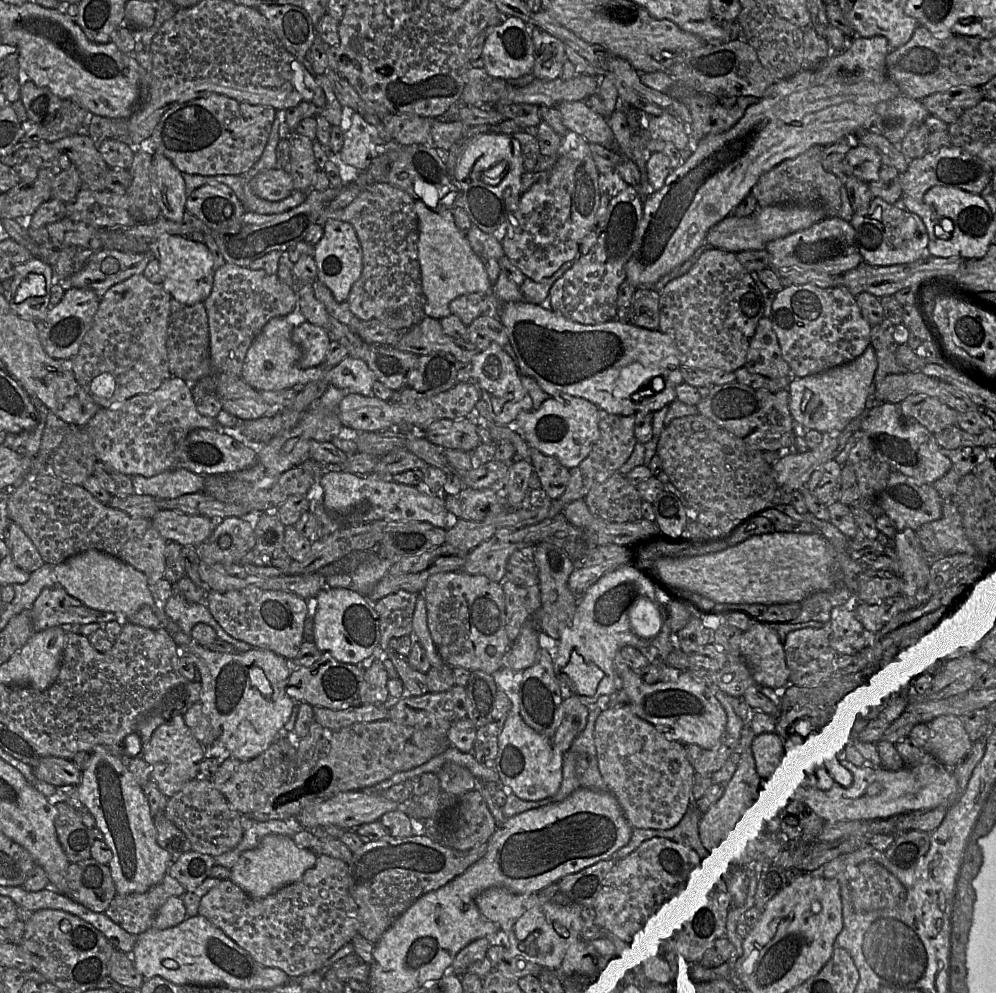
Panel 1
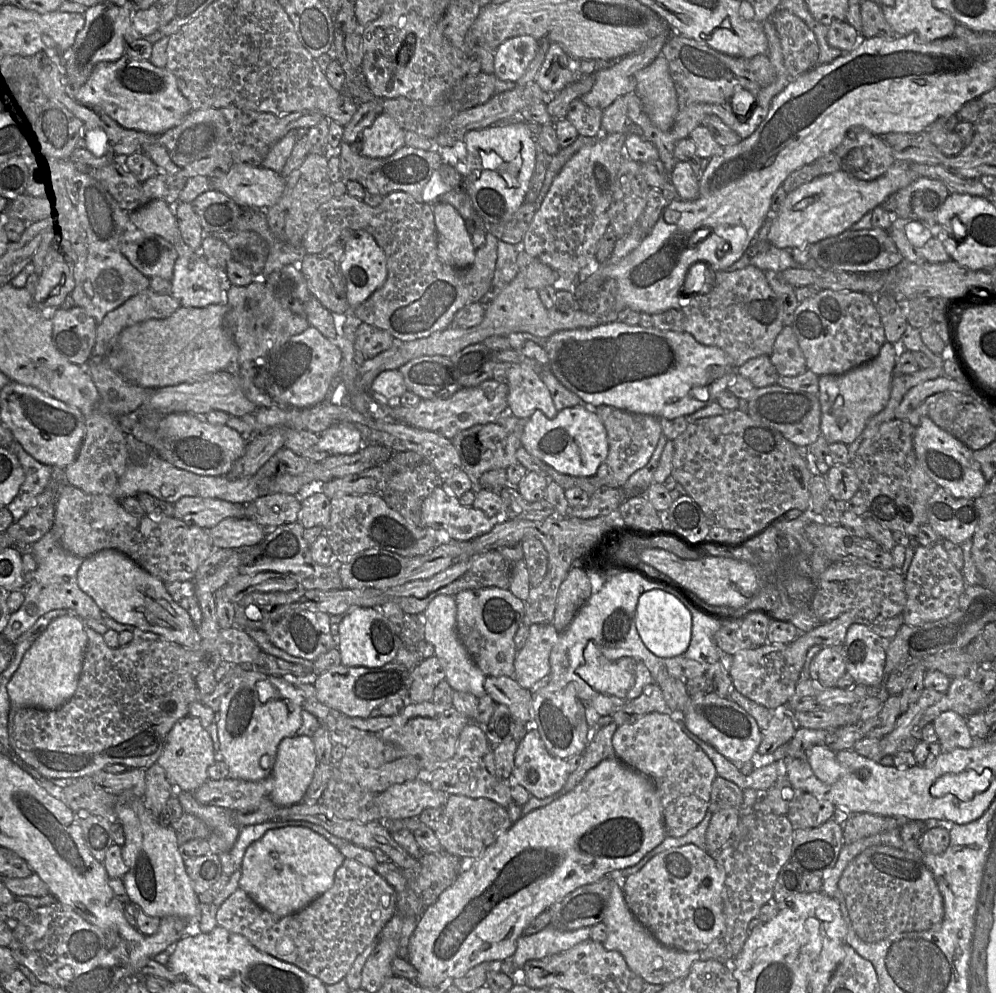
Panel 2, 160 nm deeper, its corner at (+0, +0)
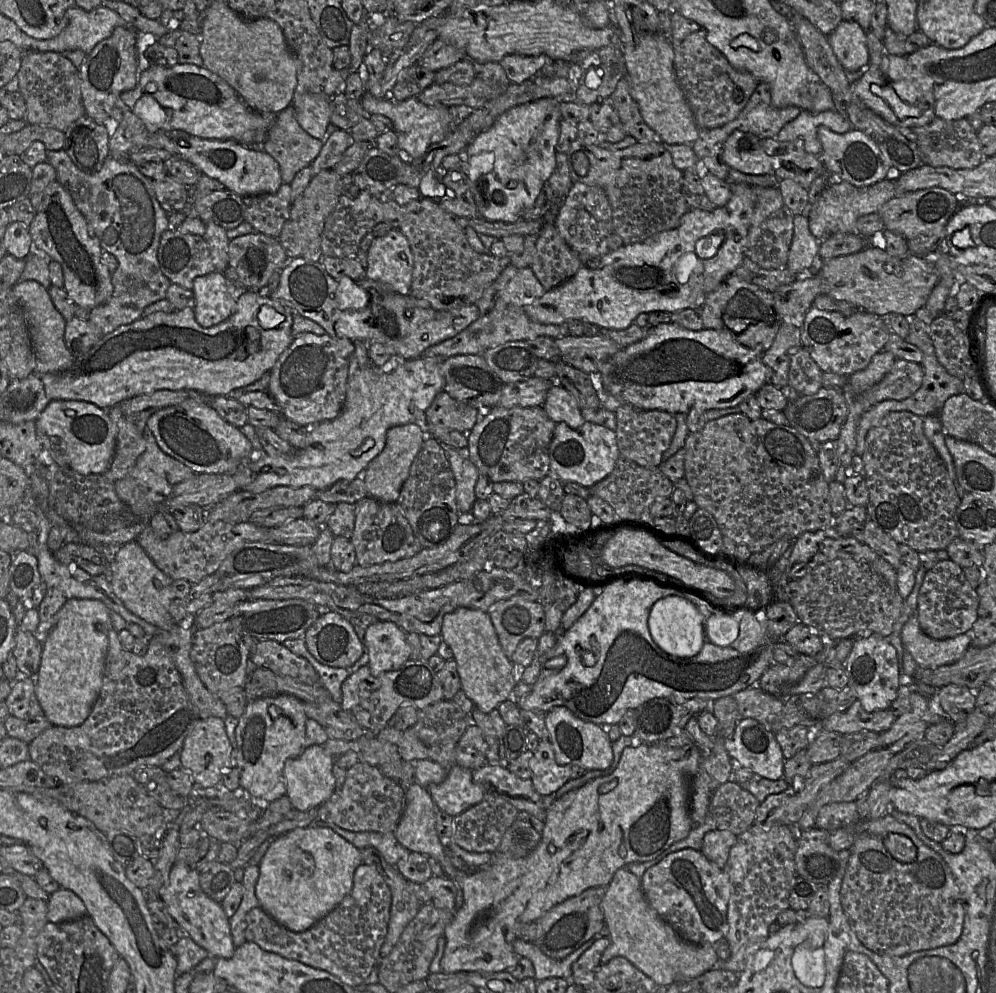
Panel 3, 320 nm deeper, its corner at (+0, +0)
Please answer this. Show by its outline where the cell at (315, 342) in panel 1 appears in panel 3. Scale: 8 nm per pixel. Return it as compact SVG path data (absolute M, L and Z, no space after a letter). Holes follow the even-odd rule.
M303 333L279 356L270 370L270 386L280 402L280 415L304 427L312 427L336 418L347 393L348 374L359 364L354 342L348 338Z

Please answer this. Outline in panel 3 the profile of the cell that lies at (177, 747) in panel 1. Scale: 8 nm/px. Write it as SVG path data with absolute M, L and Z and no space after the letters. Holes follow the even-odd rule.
M209 717L196 719L179 751L181 768L189 771L198 789L217 790L223 773L233 766L234 751L228 738L224 719Z

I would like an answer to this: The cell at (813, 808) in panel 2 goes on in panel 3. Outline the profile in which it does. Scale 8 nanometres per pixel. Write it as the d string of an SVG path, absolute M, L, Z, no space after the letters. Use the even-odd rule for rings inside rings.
M835 802L823 806L815 824L817 828L828 832L856 826L840 895L849 923L863 945L878 954L904 956L957 942L962 934L966 913L963 896L948 864L937 852L924 844L910 826L890 814L861 822L855 802Z

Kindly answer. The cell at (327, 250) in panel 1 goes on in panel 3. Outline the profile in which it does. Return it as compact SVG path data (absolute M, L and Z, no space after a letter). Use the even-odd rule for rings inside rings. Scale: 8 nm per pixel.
M394 229L384 236L376 237L367 252L367 260L366 278L389 285L398 294L410 295L414 258L408 239L401 231Z

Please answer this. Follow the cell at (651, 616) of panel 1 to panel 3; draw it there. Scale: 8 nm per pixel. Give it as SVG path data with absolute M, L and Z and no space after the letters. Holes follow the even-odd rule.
M667 596L651 608L648 627L654 642L665 652L678 657L693 657L704 645L705 620L695 604L680 596Z

